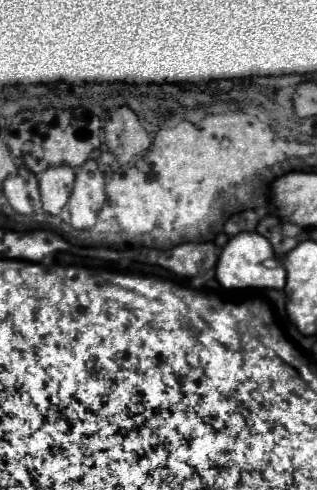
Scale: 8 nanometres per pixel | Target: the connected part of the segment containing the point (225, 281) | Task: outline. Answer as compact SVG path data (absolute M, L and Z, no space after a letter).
M241 232L233 238L229 238L229 242L223 246L223 252L217 260L215 266L215 274L217 280L223 288L227 290L247 290L247 288L275 288L281 290L285 284L285 272L283 266L275 266L275 268L267 268L265 262L273 258L273 250L271 244L257 232Z

